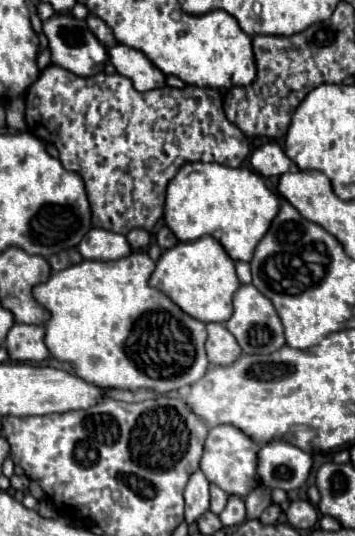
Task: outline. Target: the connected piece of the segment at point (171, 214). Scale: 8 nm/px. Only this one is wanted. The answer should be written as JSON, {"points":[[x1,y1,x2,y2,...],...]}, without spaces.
{"points":[[188,163,168,185,164,221,178,241,196,241,212,235,234,261,250,261,278,209,278,197,254,171,246,167,232,169,220,163]]}

